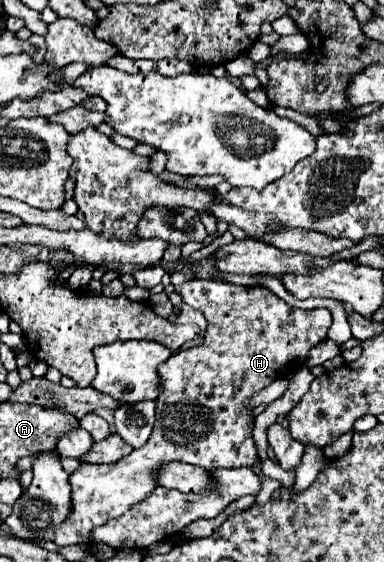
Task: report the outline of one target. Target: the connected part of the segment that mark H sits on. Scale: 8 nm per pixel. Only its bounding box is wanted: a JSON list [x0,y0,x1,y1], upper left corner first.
[53,278,331,546]

